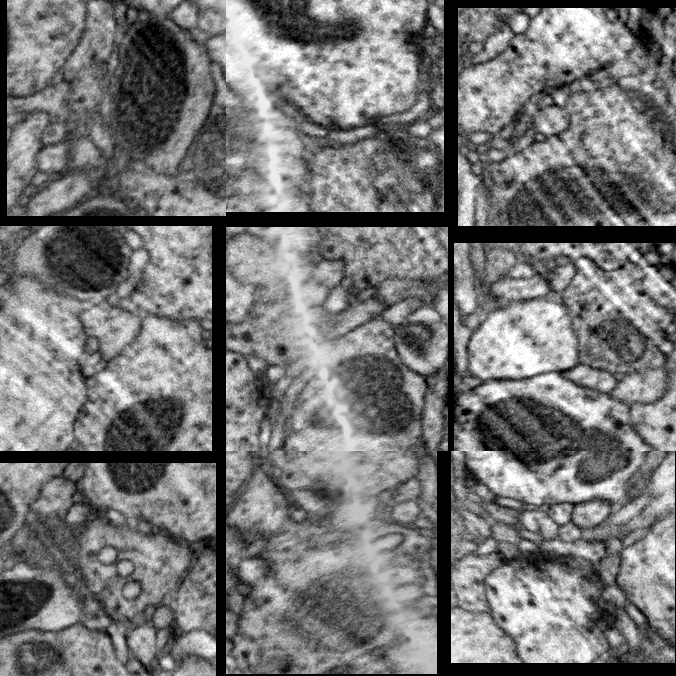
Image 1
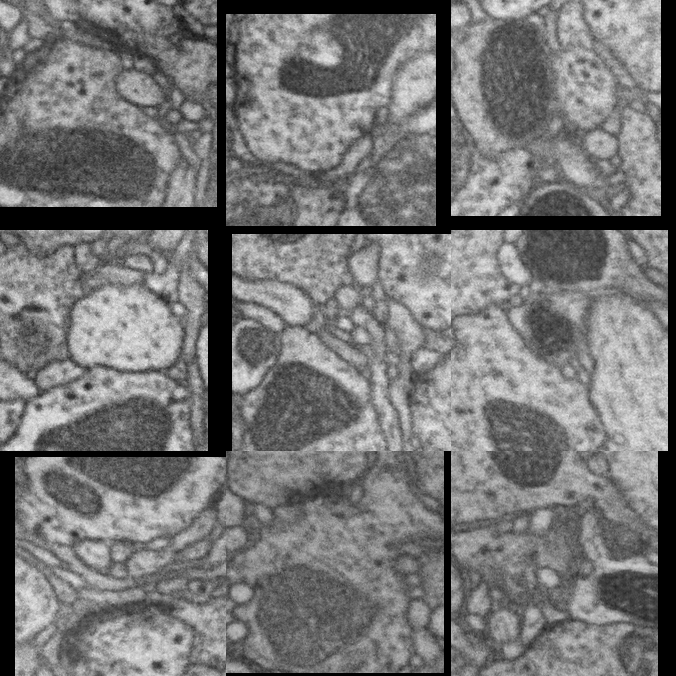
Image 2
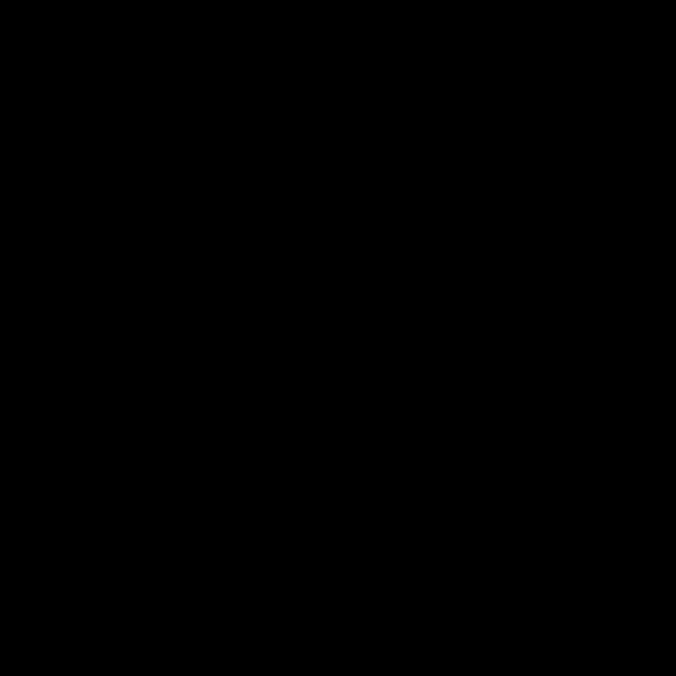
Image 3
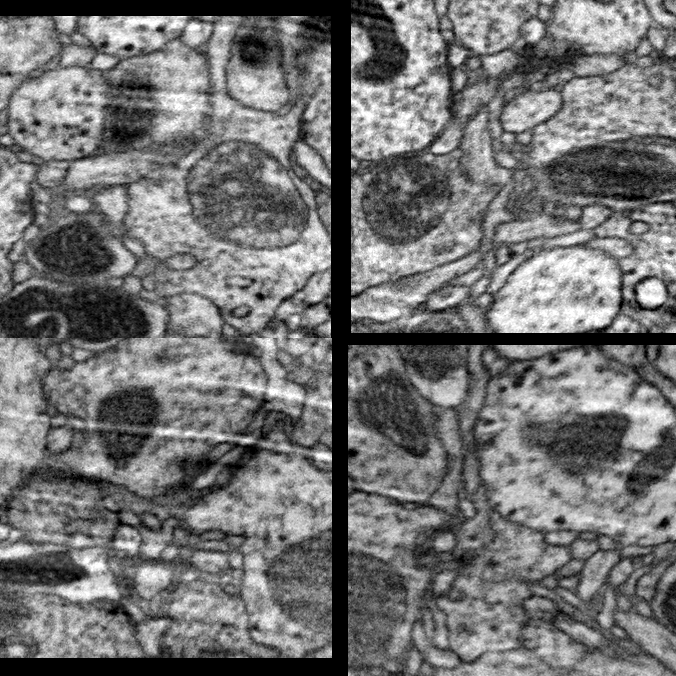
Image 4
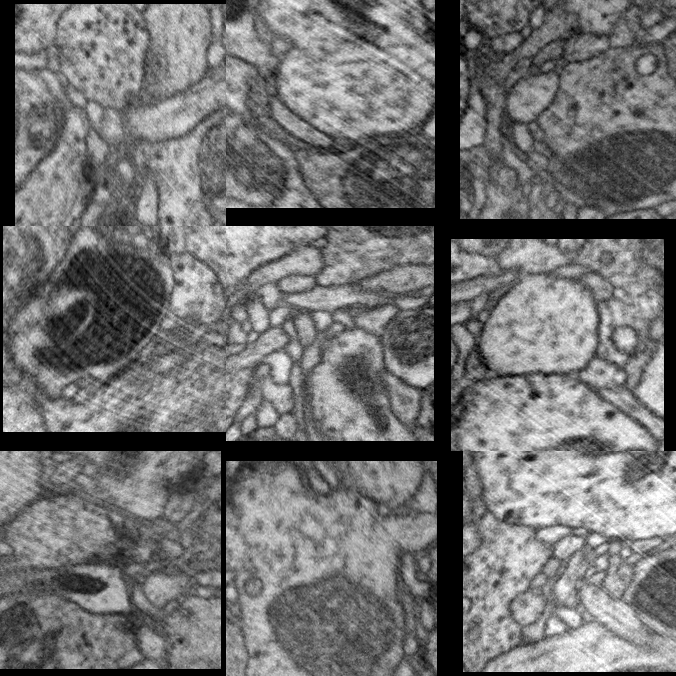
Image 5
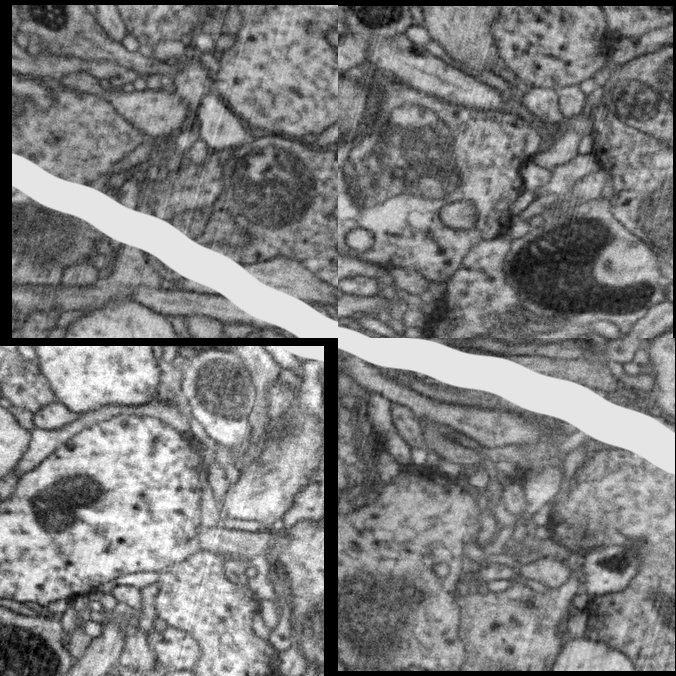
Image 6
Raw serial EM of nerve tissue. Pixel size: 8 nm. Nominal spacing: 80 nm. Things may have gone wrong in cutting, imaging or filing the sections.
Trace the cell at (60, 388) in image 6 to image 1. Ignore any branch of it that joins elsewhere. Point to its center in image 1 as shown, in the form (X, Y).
(522, 340)

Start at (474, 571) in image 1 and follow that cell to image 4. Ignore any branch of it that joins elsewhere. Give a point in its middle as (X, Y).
(487, 618)

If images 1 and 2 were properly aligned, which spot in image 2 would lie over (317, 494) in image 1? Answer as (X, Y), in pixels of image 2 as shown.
(330, 488)

